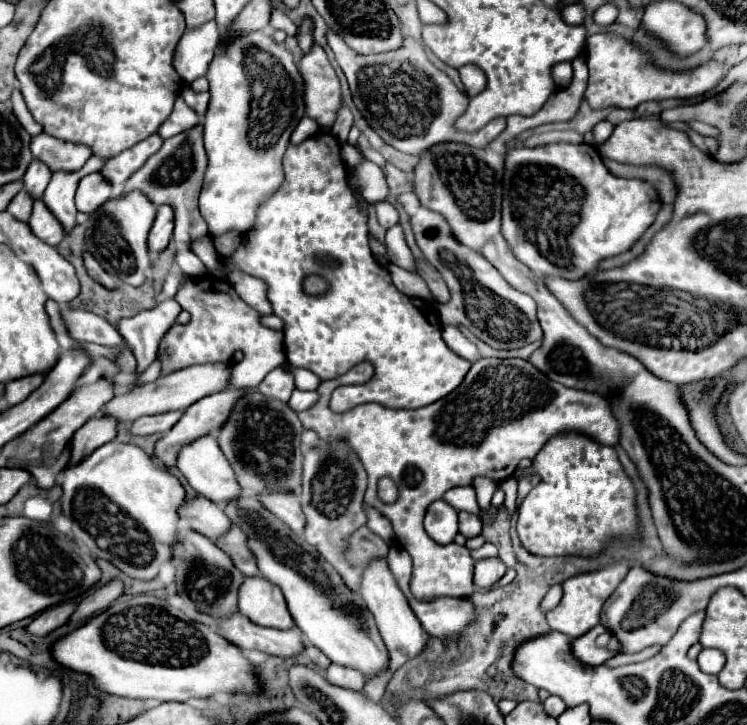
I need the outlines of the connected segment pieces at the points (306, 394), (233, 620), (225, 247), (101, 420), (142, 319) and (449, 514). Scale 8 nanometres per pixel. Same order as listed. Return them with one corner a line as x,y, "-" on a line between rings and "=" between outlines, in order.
296,388
291,395
288,405
294,411
301,412
314,405
318,399
319,395
316,391
301,391
=
240,613
222,619
218,631
242,649
254,649
276,657
296,657
298,653
302,653
304,647
302,631
298,631
296,627
286,631
268,629
254,625
=
228,232
214,239
214,247
219,255
230,256
240,245
241,235
238,232
=
94,417
88,423
84,423
84,427
78,429
72,437
72,457
68,467
76,465
80,459
90,457
92,451
112,441
116,435
116,425
118,425
116,419
108,417
=
166,299
160,301
154,309
140,311
132,319
118,321
118,333
126,339
138,359
136,371
144,371
156,359
160,339
176,323
180,311
182,307
174,299
=
442,499
434,501
426,511
424,529
436,543
452,543
454,535
458,533
458,511

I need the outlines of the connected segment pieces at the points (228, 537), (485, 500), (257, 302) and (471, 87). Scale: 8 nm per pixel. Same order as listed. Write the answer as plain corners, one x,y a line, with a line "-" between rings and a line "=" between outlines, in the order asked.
232,527
222,539
216,541
218,547
222,547
234,561
234,565
246,575
258,575
258,565
254,563
254,555
250,555
250,549
246,547
246,535
242,535
242,529
=
480,479
480,481
476,481
476,495
478,495
478,505
486,511
488,507
490,507
490,499
492,499
492,493
494,493
494,489
496,489
498,485
496,483
490,483
488,479
=
234,271
230,275
230,283
242,297
242,301
246,301
250,307
256,307
256,311
262,315
272,315
272,307
266,297
266,285
260,279
=
464,65
458,69
460,71
460,79
468,91
468,97
478,95
484,87
486,87
486,75
480,67
476,65

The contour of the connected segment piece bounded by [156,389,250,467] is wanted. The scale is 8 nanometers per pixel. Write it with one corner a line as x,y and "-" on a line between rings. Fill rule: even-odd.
226,389
220,393
214,393
212,397
204,397
198,403
192,403
182,419
156,443
156,457
164,467
172,467
176,465
176,457
178,451
182,451
182,447
186,443
190,443
190,439
198,439
198,435
214,435
218,433
218,427
222,427
222,423
226,423
226,419
230,417
230,411
234,411
234,403
238,403
238,399
242,395
246,395
246,391
250,389

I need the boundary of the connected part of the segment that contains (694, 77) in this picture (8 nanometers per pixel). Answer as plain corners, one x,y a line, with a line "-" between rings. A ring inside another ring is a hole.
598,33
588,37
586,63
590,69
590,79
588,79
588,89
584,93
584,99
590,103
592,109
604,109
604,107
634,109
644,101
662,101
672,97
676,99
698,97
712,91
726,73
726,67
720,63
706,63
686,73
660,71
656,67
642,69
642,53
634,49
630,43
626,43
624,39
610,33

